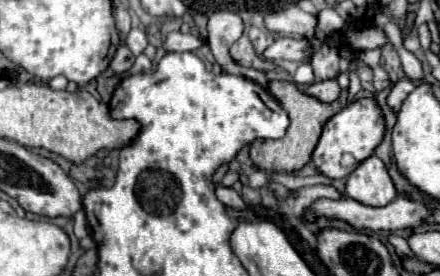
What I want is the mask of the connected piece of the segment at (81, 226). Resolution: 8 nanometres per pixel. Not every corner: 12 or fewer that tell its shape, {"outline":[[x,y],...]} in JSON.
{"outline":[[85,212],[73,216],[75,236],[85,238],[89,234]]}

